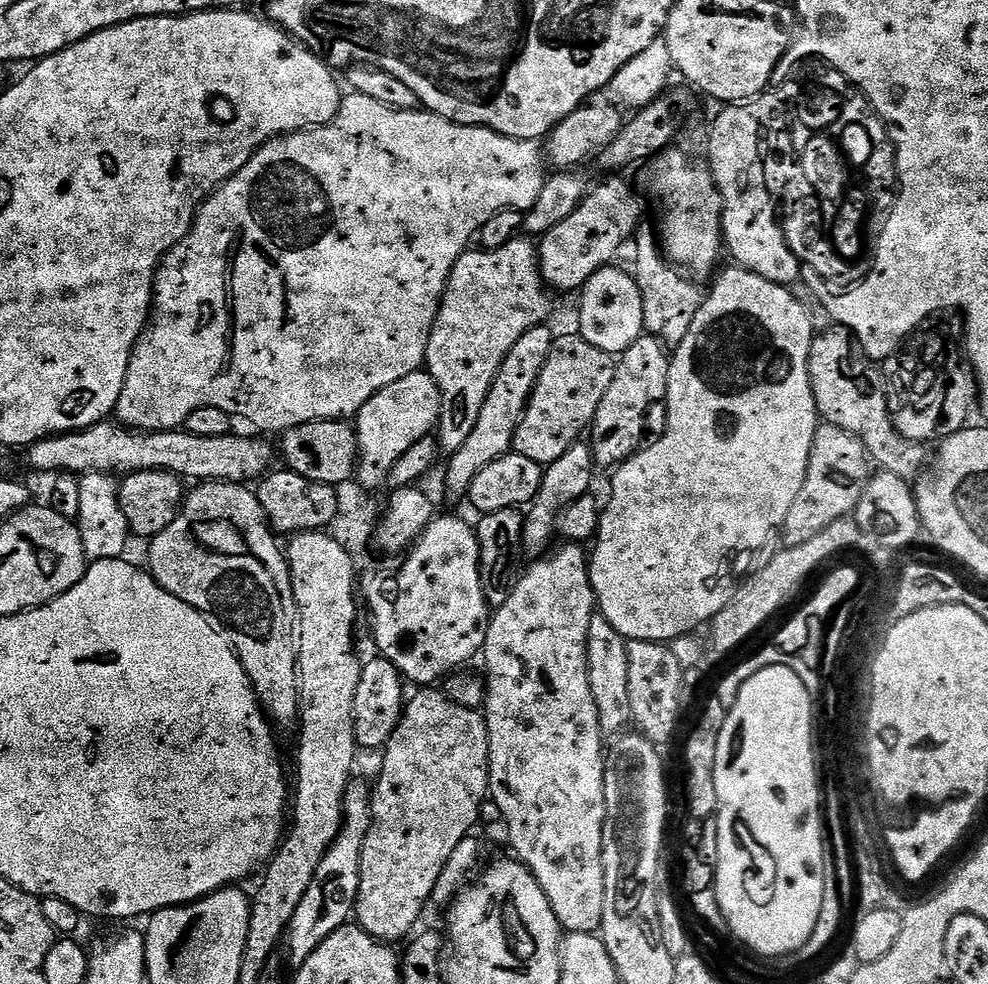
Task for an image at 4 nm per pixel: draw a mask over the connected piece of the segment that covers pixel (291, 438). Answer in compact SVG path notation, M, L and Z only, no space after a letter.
M315 420L314 422L306 422L302 426L294 426L293 428L288 428L286 431L279 437L280 448L278 444L278 452L284 455L284 464L283 467L287 471L293 472L294 474L302 474L302 478L310 478L310 482L322 482L323 484L331 484L333 486L341 486L347 480L351 481L356 475L356 461L358 459L358 453L356 451L356 429L351 423L345 422L343 420Z

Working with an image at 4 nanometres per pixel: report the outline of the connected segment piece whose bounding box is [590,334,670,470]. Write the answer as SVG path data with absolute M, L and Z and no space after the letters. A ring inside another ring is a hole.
M650 335L639 336L616 360L614 382L610 382L602 402L598 402L596 416L590 425L590 447L592 459L607 470L630 459L640 451L644 440L644 419L656 403L668 395L669 349L658 338ZM644 440L644 441L643 441Z

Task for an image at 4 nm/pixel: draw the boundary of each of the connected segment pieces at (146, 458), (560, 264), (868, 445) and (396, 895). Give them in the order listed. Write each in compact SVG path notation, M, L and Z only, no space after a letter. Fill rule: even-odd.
M101 422L92 424L89 428L82 429L81 432L65 432L63 436L49 436L47 440L40 440L37 444L27 445L28 464L36 472L48 472L47 474L59 474L61 472L70 472L73 474L87 474L89 472L107 472L109 474L127 474L130 472L141 472L142 470L162 470L163 472L173 472L185 481L191 482L252 482L257 478L263 477L265 473L273 467L272 452L274 456L274 448L267 444L264 440L251 440L248 436L236 436L237 434L229 434L222 438L198 438L198 434L190 434L183 430L173 430L171 432L141 432L134 428L126 428L119 422Z
M612 174L600 185L589 187L576 208L554 230L539 237L540 275L549 289L579 293L584 283L600 268L609 267L624 243L629 243L634 226L641 223L640 206L630 185L620 174Z
M829 326L825 332L816 332L810 346L810 386L816 411L825 424L842 426L854 434L868 451L871 463L898 478L912 482L925 471L930 452L924 444L902 438L888 414L886 380L877 365L866 355L848 328Z
M432 686L413 692L416 693L413 696L411 693L405 703L404 715L383 749L380 781L370 792L372 825L362 846L362 874L354 913L355 923L363 932L391 945L413 935L412 927L419 922L428 900L430 904L435 897L442 870L446 870L446 862L450 862L450 854L458 850L458 842L473 835L472 827L481 823L482 809L490 796L490 738L483 715L475 708L454 702Z

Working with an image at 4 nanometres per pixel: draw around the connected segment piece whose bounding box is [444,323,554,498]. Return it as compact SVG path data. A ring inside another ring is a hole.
M547 323L537 324L535 328L526 330L518 342L514 342L510 354L502 362L494 382L490 386L490 394L486 394L486 402L482 406L482 414L478 414L478 422L466 438L462 450L451 453L448 473L444 476L444 484L452 496L467 497L470 482L490 466L498 458L512 452L514 434L518 430L520 420L528 408L528 399L532 397L534 386L538 382L538 374L542 374L542 366L546 366L546 358L552 349L554 332L548 329Z

